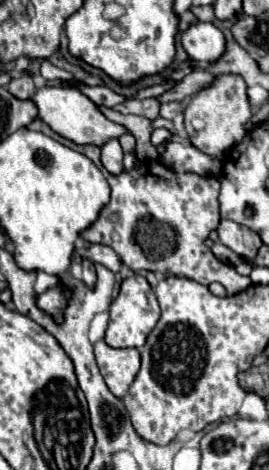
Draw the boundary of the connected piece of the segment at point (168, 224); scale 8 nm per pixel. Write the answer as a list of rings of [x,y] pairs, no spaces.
[[[34,119],[28,127],[32,131],[48,133],[58,143],[86,155],[104,173],[104,177],[112,187],[112,197],[108,205],[100,211],[98,219],[86,231],[82,231],[84,241],[112,247],[118,253],[120,261],[132,271],[152,271],[186,277],[202,285],[218,281],[226,287],[228,295],[236,295],[252,285],[250,277],[238,275],[232,265],[220,261],[206,245],[210,231],[214,231],[220,223],[218,211],[220,183],[216,177],[202,177],[196,173],[176,173],[166,165],[162,165],[160,161],[138,163],[130,171],[110,175],[100,163],[98,147],[84,147],[66,141],[56,133],[52,133],[48,125],[44,125],[40,119]]]

